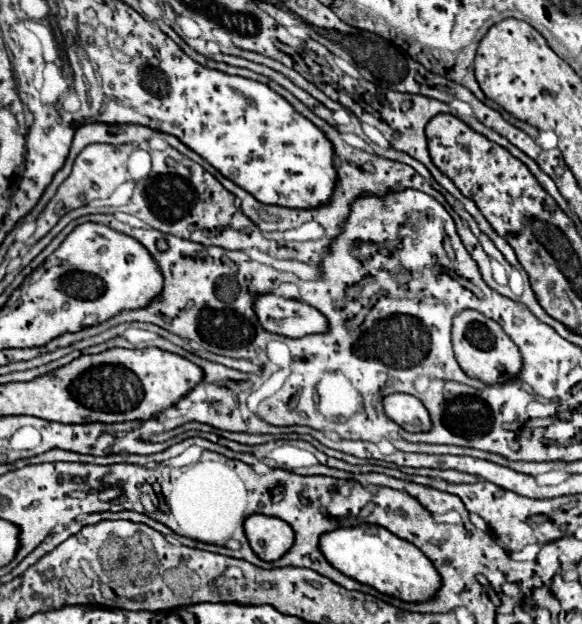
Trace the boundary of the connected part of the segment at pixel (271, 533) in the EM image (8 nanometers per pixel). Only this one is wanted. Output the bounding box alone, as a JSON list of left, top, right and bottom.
[244,515,294,561]

